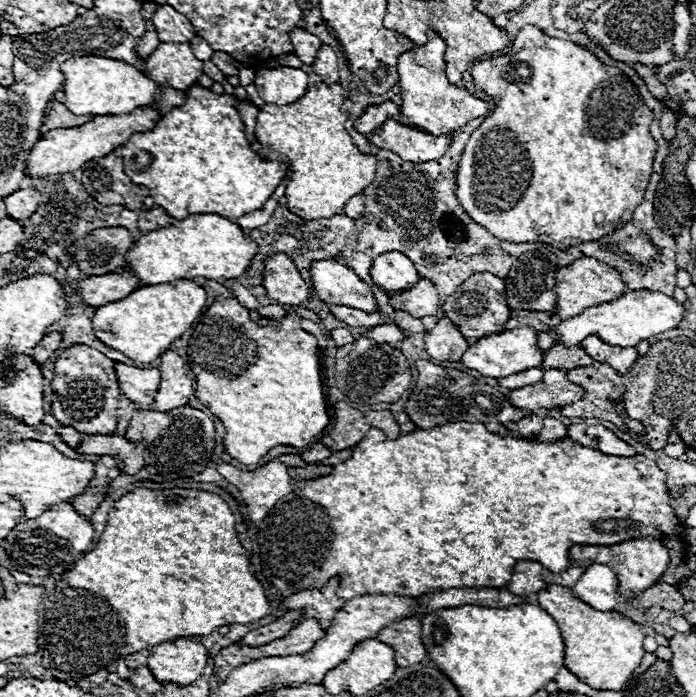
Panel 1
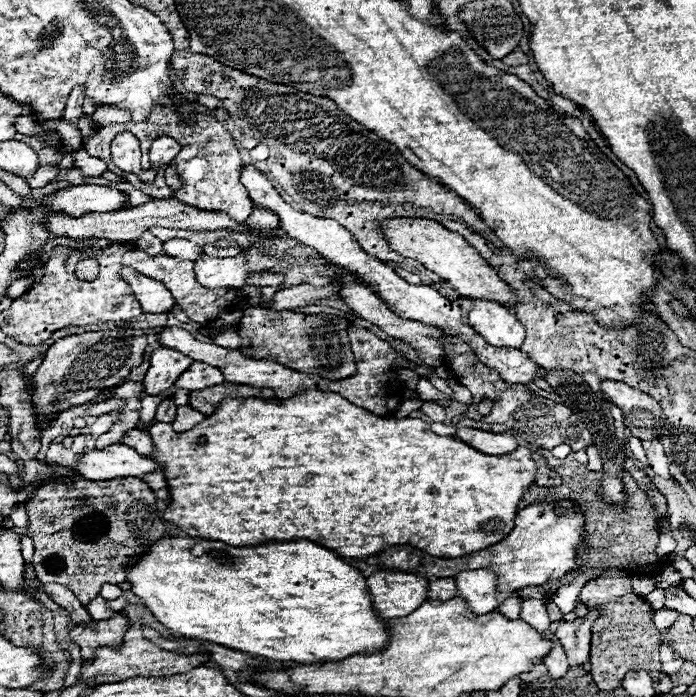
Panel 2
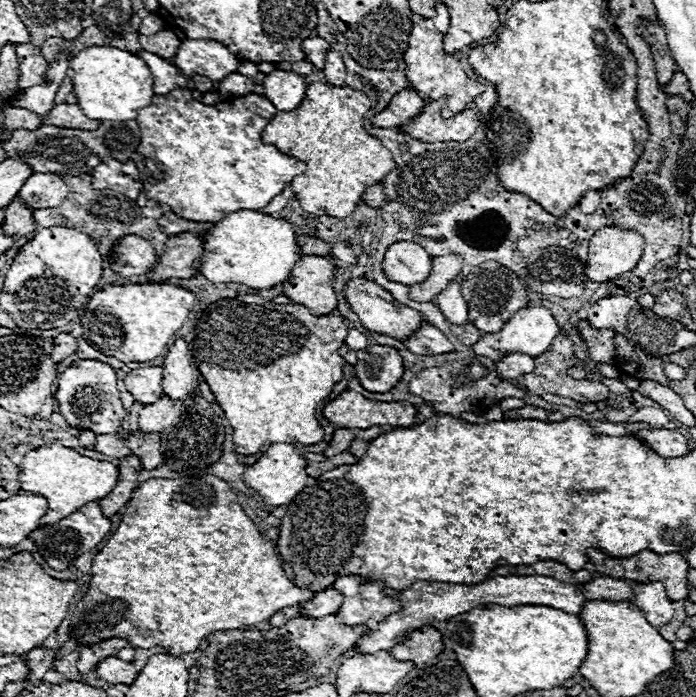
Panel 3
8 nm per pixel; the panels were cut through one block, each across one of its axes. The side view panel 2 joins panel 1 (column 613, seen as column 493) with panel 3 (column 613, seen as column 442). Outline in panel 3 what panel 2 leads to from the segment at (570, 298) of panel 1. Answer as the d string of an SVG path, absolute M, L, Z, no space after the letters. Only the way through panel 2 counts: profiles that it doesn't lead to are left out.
M616 226L600 228L592 240L586 260L586 278L592 282L610 282L636 268L642 256L642 238L636 232Z

